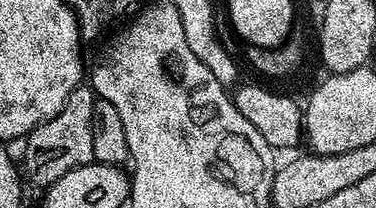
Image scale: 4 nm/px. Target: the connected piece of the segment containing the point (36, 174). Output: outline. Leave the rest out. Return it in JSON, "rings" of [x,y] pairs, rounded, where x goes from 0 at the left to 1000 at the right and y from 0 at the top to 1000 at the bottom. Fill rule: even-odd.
{"rings":[[[218,404],[202,413],[189,442],[189,462],[178,462],[178,500],[168,500],[168,519],[157,519],[157,538],[146,558],[136,558],[136,577],[106,587],[72,649],[61,683],[61,697],[66,697],[66,817],[61,798],[61,837],[69,861],[77,851],[93,889],[109,894],[106,904],[128,904],[146,865],[157,865],[157,846],[178,846],[178,827],[247,774],[242,538],[253,538],[258,481],[261,466],[247,447],[245,409]]]}

